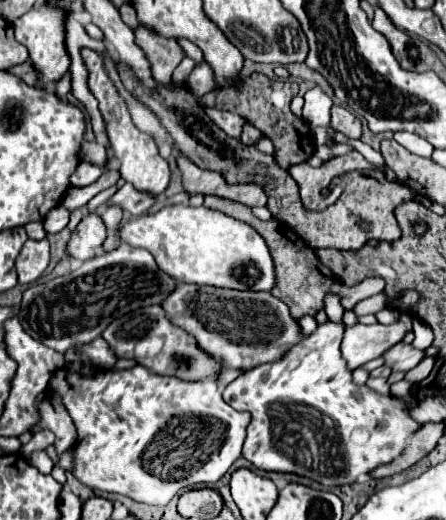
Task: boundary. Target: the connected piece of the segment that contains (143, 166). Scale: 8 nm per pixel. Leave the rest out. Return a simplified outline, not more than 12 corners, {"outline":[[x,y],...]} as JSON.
{"outline":[[82,48],[122,178],[160,196],[168,162],[134,126],[102,58]]}

